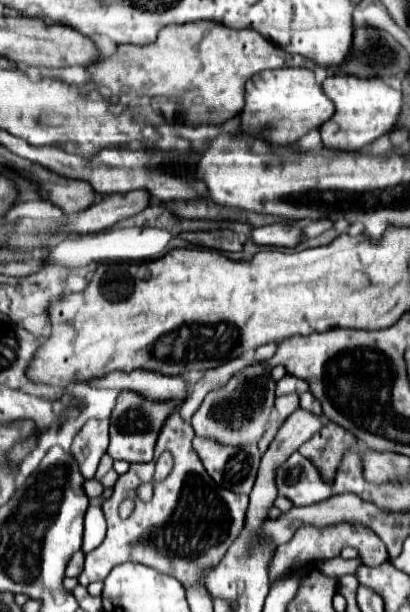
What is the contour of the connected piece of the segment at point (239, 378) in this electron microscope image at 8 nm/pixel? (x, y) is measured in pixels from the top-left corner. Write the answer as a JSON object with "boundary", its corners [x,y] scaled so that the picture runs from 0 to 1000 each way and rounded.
{"boundary":[[[620,592],[571,611],[541,634],[512,641],[493,663],[468,680],[468,696],[483,712],[522,716],[522,722],[541,722],[551,729],[590,729],[610,722],[629,722],[659,686],[673,657],[673,621],[659,611],[649,592]]]}

